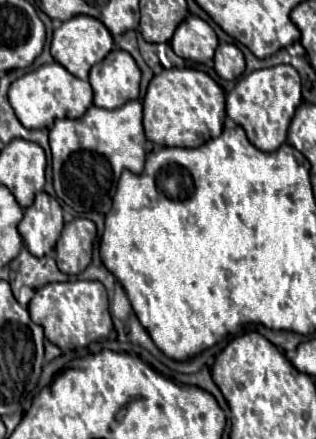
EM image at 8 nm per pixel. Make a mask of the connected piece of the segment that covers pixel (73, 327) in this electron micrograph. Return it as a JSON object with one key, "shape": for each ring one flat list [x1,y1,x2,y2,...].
{"shape":[[66,281,66,283,48,283,36,289,30,305,30,317,44,329,44,335,50,343,58,345,62,351,72,351,86,347,98,339,108,337,112,331,112,317,108,311,108,295,100,281]]}

